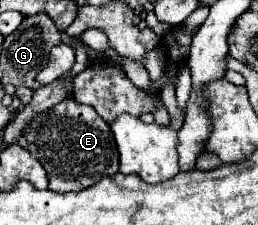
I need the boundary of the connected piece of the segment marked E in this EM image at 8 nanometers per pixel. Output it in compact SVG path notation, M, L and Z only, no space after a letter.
M63 99L53 109L37 113L17 143L43 165L51 191L81 191L119 169L119 153L109 125L89 105L75 101Z

